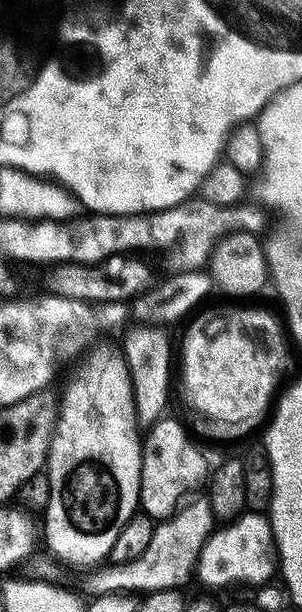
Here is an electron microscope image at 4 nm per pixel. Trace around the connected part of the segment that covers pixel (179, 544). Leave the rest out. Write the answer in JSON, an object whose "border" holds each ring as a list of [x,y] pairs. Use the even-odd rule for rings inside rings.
{"border":[[[208,499],[188,503],[178,511],[176,516],[158,523],[154,527],[151,543],[147,550],[126,564],[110,563],[109,568],[101,566],[93,576],[94,593],[106,596],[109,592],[127,592],[130,594],[150,594],[168,588],[184,589],[189,579],[193,580],[197,571],[197,561],[209,536],[215,529],[213,511]]]}

